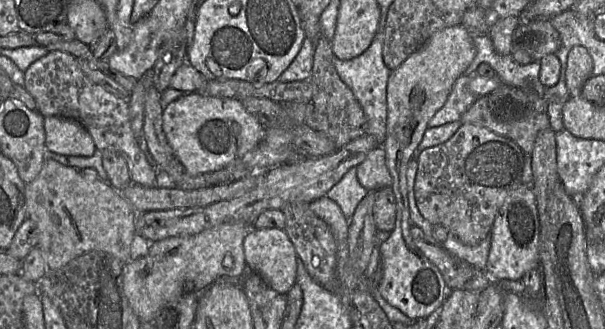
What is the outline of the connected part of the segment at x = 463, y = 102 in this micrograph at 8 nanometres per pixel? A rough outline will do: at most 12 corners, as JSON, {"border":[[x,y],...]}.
{"border":[[471,76],[457,78],[445,104],[429,127],[460,121],[478,98],[469,89]]}

